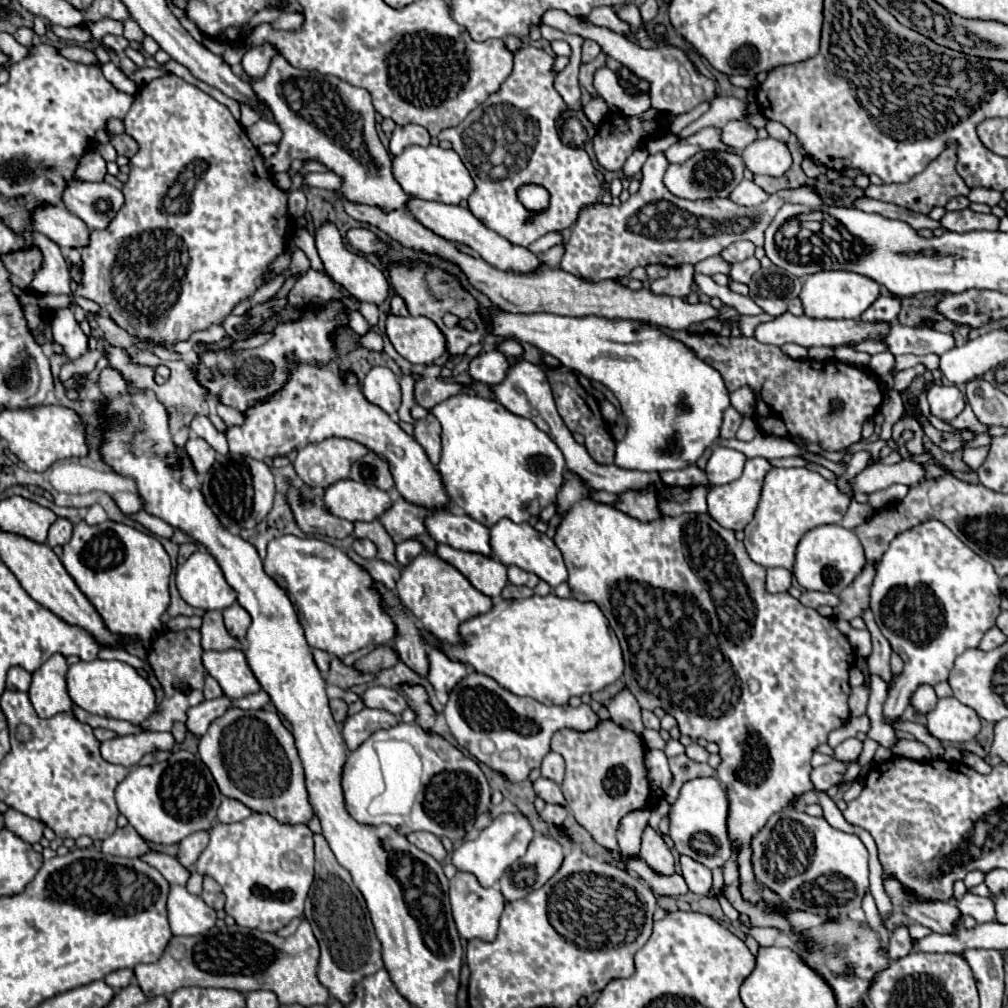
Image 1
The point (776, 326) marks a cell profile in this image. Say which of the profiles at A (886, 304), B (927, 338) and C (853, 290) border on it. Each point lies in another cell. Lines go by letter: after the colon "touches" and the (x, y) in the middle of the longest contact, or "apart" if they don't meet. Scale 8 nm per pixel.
A: touches (876, 321)
B: touches (888, 333)
C: touches (831, 318)

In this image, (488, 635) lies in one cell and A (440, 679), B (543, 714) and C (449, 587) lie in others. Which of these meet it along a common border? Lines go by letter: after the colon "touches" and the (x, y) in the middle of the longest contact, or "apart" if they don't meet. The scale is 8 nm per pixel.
A: touches (449, 656)
B: touches (516, 693)
C: touches (462, 623)

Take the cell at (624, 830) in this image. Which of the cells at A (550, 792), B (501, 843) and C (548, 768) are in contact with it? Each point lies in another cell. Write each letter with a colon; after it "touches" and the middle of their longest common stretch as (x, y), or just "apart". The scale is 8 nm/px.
A: apart
B: apart
C: apart

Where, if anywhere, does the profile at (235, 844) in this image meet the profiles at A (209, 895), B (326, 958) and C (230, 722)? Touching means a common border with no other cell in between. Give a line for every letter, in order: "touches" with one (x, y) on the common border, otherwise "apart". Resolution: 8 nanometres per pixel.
A: touches (220, 888)
B: touches (314, 874)
C: touches (278, 819)

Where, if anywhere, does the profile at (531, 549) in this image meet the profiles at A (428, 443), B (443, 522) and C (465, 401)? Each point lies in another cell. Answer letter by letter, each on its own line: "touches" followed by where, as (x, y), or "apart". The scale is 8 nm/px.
A: apart
B: touches (488, 542)
C: touches (509, 519)

